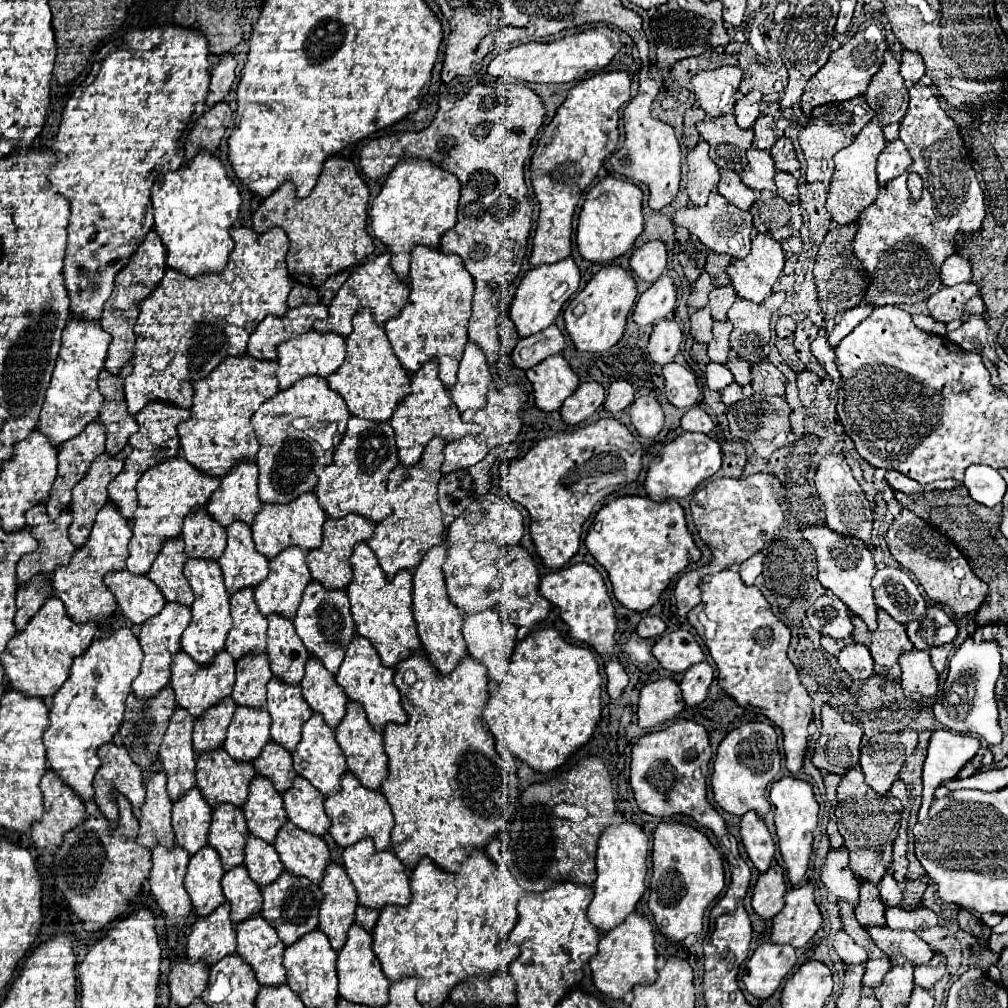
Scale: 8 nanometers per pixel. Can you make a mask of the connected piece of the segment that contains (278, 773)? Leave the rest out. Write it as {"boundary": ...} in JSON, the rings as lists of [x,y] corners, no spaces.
{"boundary":[[[269,741],[265,745],[263,753],[253,761],[253,767],[261,777],[269,777],[279,793],[285,793],[285,789],[289,789],[293,785],[293,779],[297,777],[297,773],[293,771],[291,753],[275,741]]]}

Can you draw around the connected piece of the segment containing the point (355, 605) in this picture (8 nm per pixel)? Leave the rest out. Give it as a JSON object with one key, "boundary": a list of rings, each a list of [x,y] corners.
{"boundary":[[[357,543],[351,555],[351,569],[353,581],[347,587],[347,597],[351,601],[351,615],[355,621],[355,633],[369,639],[375,651],[381,657],[381,663],[387,667],[399,665],[413,653],[423,649],[413,613],[411,613],[411,595],[413,595],[413,581],[409,571],[399,571],[393,581],[387,581],[385,573],[381,571],[375,553],[369,549],[367,543]]]}

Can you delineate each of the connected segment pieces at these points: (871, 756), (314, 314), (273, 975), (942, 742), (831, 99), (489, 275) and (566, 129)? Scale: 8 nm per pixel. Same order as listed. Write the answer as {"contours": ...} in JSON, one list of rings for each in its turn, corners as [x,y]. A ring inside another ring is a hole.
{"contours":[[[[905,727],[897,733],[877,733],[871,739],[863,737],[861,743],[861,769],[865,783],[879,795],[885,795],[907,755],[917,747],[917,731]]],[[[303,305],[297,309],[289,309],[285,317],[265,317],[255,333],[249,337],[247,353],[257,359],[275,361],[277,345],[285,339],[291,339],[297,333],[305,333],[311,329],[315,319],[327,317],[327,305]]],[[[261,915],[237,925],[237,953],[249,967],[253,967],[259,985],[277,987],[287,983],[283,951],[285,947],[281,939]]],[[[947,729],[933,731],[927,747],[927,757],[923,765],[923,803],[919,809],[919,821],[927,817],[933,803],[933,791],[955,779],[961,767],[975,757],[979,751],[979,739],[971,735],[953,733]]],[[[879,21],[863,23],[859,27],[857,35],[849,43],[845,43],[837,51],[833,51],[829,61],[807,81],[803,97],[801,97],[803,113],[809,117],[811,109],[815,109],[819,105],[841,103],[841,101],[849,101],[853,97],[863,95],[867,85],[869,85],[869,81],[873,79],[873,75],[881,67],[885,51],[887,51],[887,43],[885,43],[885,29],[883,29],[883,25]]],[[[485,83],[485,85],[493,85],[493,87],[501,87],[501,111],[437,111],[437,115],[435,115],[435,121],[431,123],[431,127],[427,127],[425,131],[419,131],[419,133],[391,133],[391,135],[383,135],[383,137],[379,137],[379,139],[373,139],[373,141],[369,141],[365,147],[363,147],[363,151],[361,151],[361,171],[369,177],[369,179],[373,179],[373,181],[377,181],[377,179],[381,179],[383,175],[389,175],[391,171],[393,171],[393,167],[397,165],[397,163],[401,163],[403,159],[417,159],[417,157],[421,157],[421,159],[429,159],[431,163],[435,163],[435,165],[439,165],[441,169],[445,169],[445,171],[449,171],[449,173],[453,173],[457,179],[459,179],[459,183],[461,183],[461,201],[459,201],[459,211],[457,211],[457,225],[451,229],[451,231],[447,231],[445,235],[443,235],[443,241],[441,241],[441,251],[443,253],[455,253],[455,255],[459,255],[461,259],[463,259],[463,265],[465,265],[465,269],[471,273],[471,277],[473,277],[473,281],[475,281],[475,295],[473,295],[473,315],[471,315],[471,319],[469,319],[469,341],[473,341],[473,343],[477,343],[477,347],[481,347],[481,351],[485,351],[485,355],[487,355],[487,361],[489,361],[489,365],[493,365],[497,359],[499,359],[499,335],[497,335],[497,317],[499,317],[499,313],[501,311],[509,311],[509,303],[511,303],[511,299],[513,299],[513,293],[515,293],[515,277],[519,275],[519,269],[521,269],[521,263],[523,263],[523,257],[525,257],[525,247],[527,247],[527,237],[529,237],[529,231],[531,231],[531,217],[533,217],[533,203],[531,203],[531,199],[529,199],[529,195],[527,195],[527,185],[525,185],[525,173],[523,173],[523,165],[525,165],[525,159],[527,159],[527,155],[529,155],[529,149],[531,149],[531,141],[533,141],[533,137],[537,135],[537,131],[539,131],[539,127],[543,125],[543,117],[545,117],[545,107],[543,107],[543,103],[541,103],[541,99],[539,99],[539,95],[537,93],[533,93],[530,88],[524,86],[523,84],[501,84],[498,83]],[[525,93],[533,93],[535,95],[535,101],[527,101],[527,97],[525,97]]],[[[625,71],[597,73],[577,83],[553,121],[543,129],[537,149],[531,157],[531,185],[539,201],[539,219],[533,237],[531,267],[557,263],[571,253],[571,221],[581,193],[597,177],[603,159],[611,155],[619,143],[619,109],[631,97],[631,81]],[[567,163],[577,163],[579,173],[567,173]]]]}

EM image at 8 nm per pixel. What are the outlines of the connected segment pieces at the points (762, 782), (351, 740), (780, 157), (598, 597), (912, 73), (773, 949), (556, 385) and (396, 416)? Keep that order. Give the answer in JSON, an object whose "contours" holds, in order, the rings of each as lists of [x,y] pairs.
{"contours":[[[[745,723],[731,731],[717,749],[717,759],[713,763],[711,789],[717,805],[731,815],[745,815],[747,811],[757,811],[759,817],[771,809],[767,801],[767,787],[777,779],[781,769],[781,755],[777,749],[777,733],[767,723]]],[[[349,701],[347,703],[347,715],[339,723],[339,727],[335,729],[335,739],[337,739],[339,747],[343,749],[343,753],[347,757],[349,771],[361,781],[363,787],[373,789],[373,791],[379,791],[383,779],[387,777],[387,755],[383,751],[383,735],[377,733],[369,725],[367,715],[365,715],[361,703],[355,703],[355,701]]],[[[787,137],[777,139],[777,143],[773,145],[773,149],[769,153],[775,161],[777,171],[787,171],[787,173],[797,173],[799,171],[799,161],[795,157],[795,149],[793,149],[791,139],[787,139]]],[[[577,563],[577,565],[543,575],[539,591],[549,603],[559,607],[561,619],[569,627],[569,637],[591,645],[601,655],[601,659],[605,661],[605,673],[607,673],[607,693],[611,699],[619,699],[623,689],[627,687],[627,673],[625,673],[623,665],[617,661],[617,657],[613,655],[615,611],[613,611],[611,597],[607,595],[605,581],[603,581],[601,573],[587,563]]],[[[913,51],[901,53],[901,75],[903,79],[911,79],[915,83],[925,75],[925,63],[919,53],[913,53]]],[[[763,943],[747,961],[745,989],[757,999],[769,999],[793,969],[797,957],[791,945]]],[[[553,355],[527,371],[533,385],[535,405],[541,411],[559,411],[563,401],[577,389],[579,379],[563,355]]],[[[427,361],[413,377],[411,377],[411,395],[403,399],[403,403],[399,403],[397,411],[391,417],[391,427],[395,431],[395,443],[397,443],[397,453],[399,453],[399,461],[405,467],[411,467],[415,463],[419,463],[425,445],[433,439],[433,437],[441,437],[447,443],[449,441],[457,441],[465,435],[479,435],[481,433],[481,425],[475,423],[463,423],[461,415],[457,411],[457,407],[453,405],[453,401],[449,399],[447,389],[443,387],[441,379],[437,377],[437,363],[435,361]]]]}

